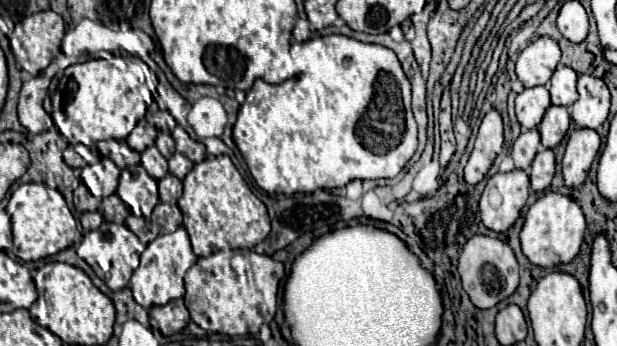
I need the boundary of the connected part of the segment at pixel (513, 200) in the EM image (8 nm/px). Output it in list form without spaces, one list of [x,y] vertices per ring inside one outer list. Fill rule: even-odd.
[[[523,169],[495,173],[489,177],[479,199],[483,225],[495,233],[507,231],[519,217],[529,197],[529,175]]]

